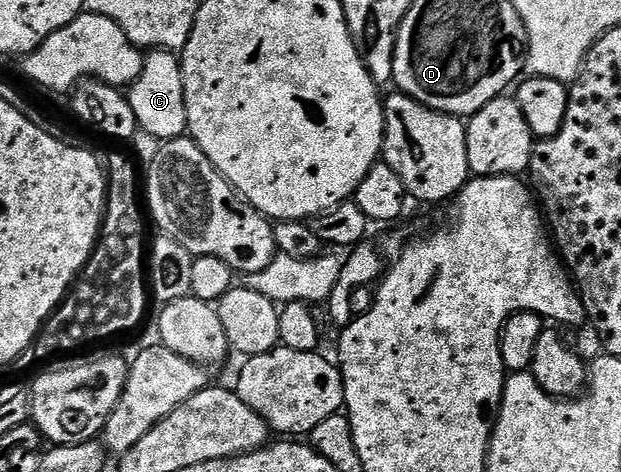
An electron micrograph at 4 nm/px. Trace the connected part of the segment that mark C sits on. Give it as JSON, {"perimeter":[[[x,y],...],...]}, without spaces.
{"perimeter":[[[154,52],[142,61],[142,73],[128,89],[132,114],[136,114],[138,127],[143,133],[155,136],[155,141],[165,142],[187,135],[188,114],[184,106],[184,78],[182,62],[170,52]]]}

